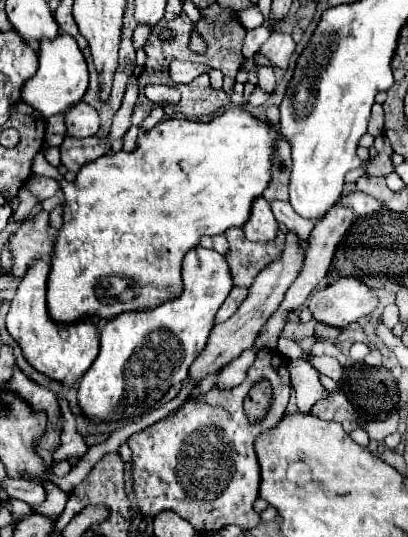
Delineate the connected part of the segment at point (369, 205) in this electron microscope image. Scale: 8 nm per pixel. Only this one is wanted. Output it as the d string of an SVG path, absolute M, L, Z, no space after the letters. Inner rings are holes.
M356 191L356 193L350 193L350 195L342 197L338 203L340 203L340 205L346 205L346 207L352 207L352 209L356 211L356 215L358 215L358 217L372 215L374 211L380 211L380 209L384 209L384 207L386 207L386 203L384 203L384 201L374 199L372 195L366 195L366 193L360 193L360 191Z

